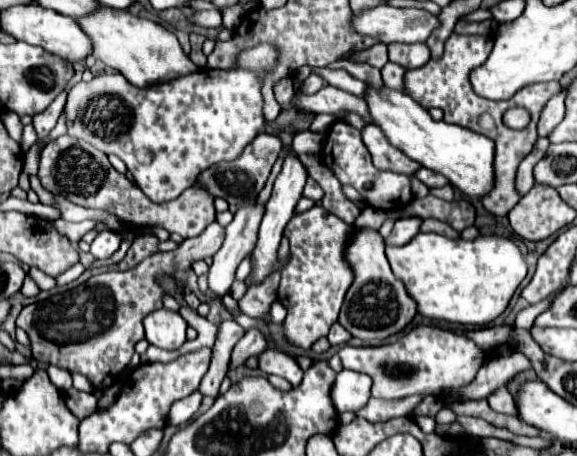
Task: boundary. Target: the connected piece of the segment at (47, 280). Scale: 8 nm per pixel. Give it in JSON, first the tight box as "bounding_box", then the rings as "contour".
{"bounding_box":[29,266,55,290],"contour":[[[35,266],[29,268],[29,276],[33,278],[33,282],[35,282],[41,290],[51,290],[51,288],[55,286],[55,278],[53,278],[53,276],[47,276],[45,272],[41,272],[41,270],[35,268]]]}

